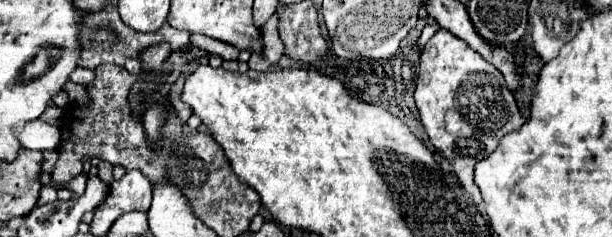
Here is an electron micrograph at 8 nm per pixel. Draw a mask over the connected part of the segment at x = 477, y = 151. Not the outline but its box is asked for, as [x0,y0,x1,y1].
[414,28,524,206]

